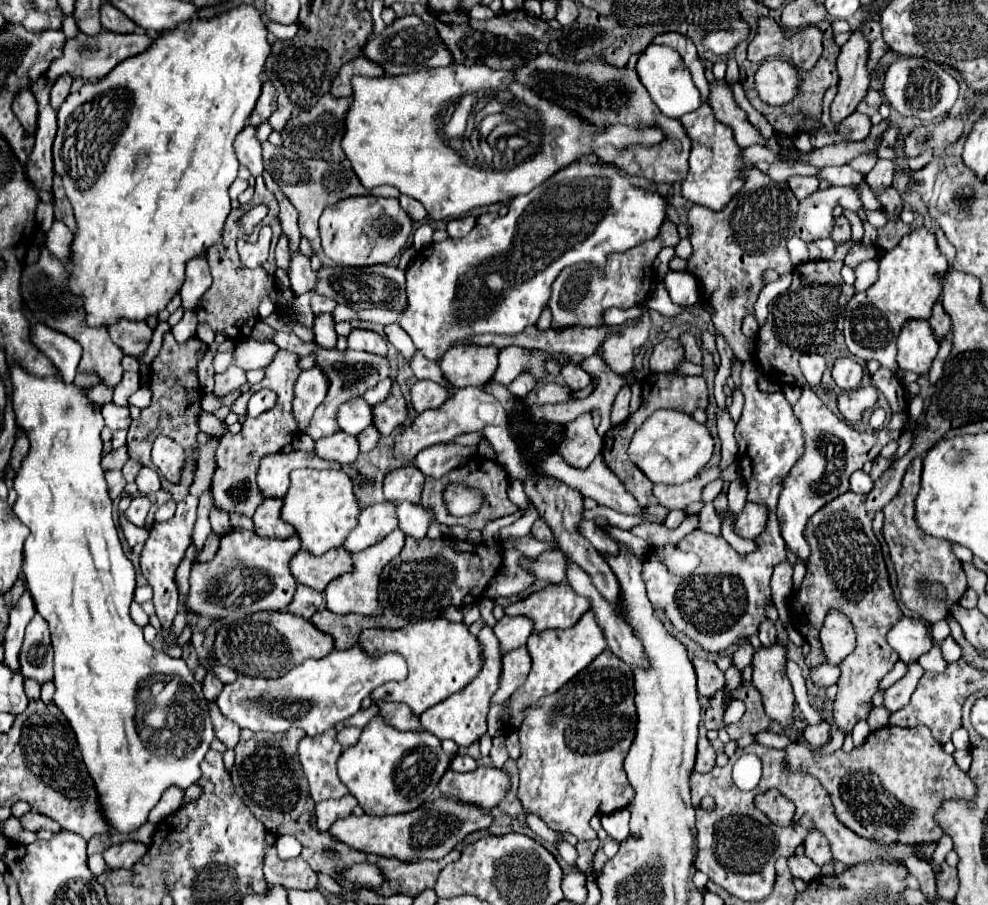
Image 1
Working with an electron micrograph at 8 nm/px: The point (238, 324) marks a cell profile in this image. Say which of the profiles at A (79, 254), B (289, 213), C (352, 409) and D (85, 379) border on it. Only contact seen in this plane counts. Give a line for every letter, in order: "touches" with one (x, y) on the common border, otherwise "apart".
A: touches (221, 235)
B: touches (274, 197)
C: apart
D: apart

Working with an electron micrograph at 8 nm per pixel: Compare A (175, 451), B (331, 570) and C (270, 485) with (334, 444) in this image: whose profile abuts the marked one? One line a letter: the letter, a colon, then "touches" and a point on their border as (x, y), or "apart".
A: apart
B: apart
C: touches (328, 459)

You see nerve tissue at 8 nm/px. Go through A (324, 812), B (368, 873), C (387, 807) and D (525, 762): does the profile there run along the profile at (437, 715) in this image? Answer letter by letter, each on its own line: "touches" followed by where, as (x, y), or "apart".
A: apart
B: apart
C: touches (433, 734)
D: apart

